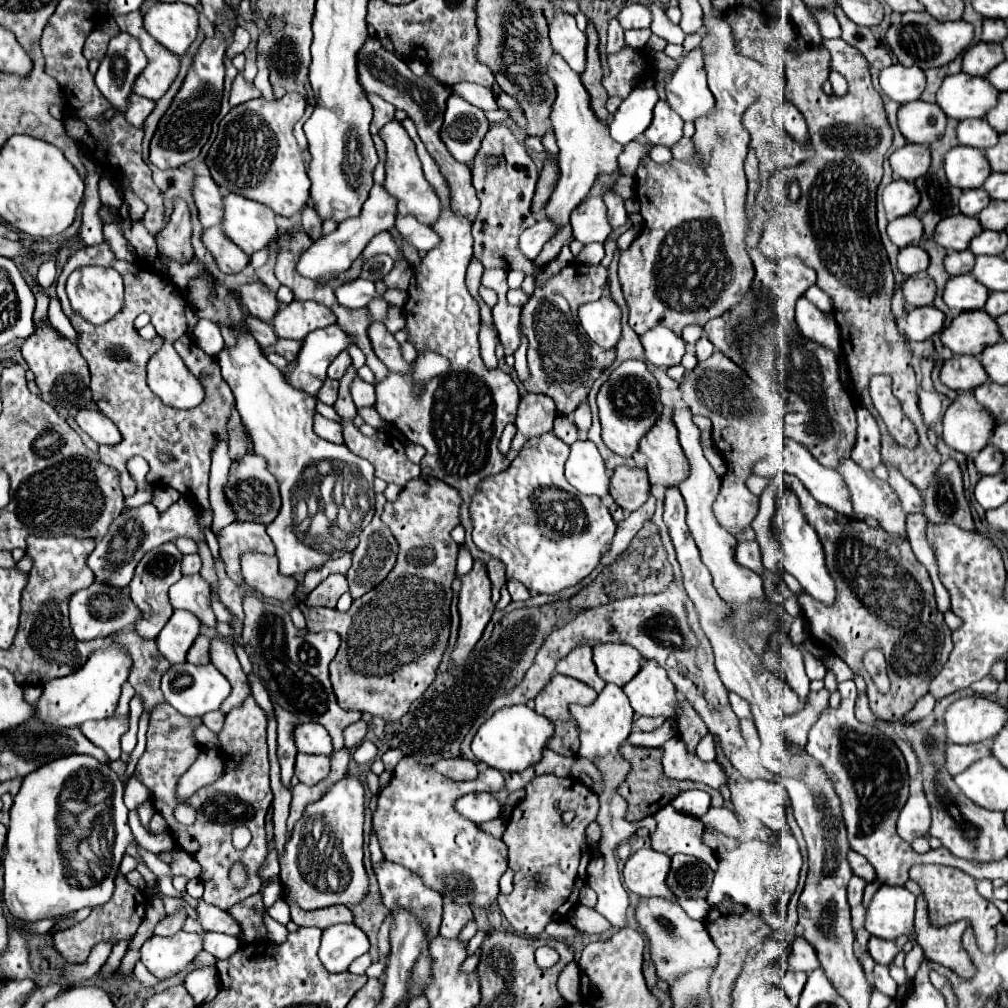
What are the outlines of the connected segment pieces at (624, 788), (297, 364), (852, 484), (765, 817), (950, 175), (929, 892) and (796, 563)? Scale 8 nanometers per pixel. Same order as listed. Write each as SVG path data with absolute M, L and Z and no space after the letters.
M623 743L619 751L631 763L631 771L629 771L627 779L617 789L619 795L627 801L626 820L639 821L639 819L643 819L647 815L653 815L655 811L665 807L677 793L687 791L687 789L703 789L703 791L707 791L711 795L711 807L723 807L723 795L719 791L715 791L711 787L705 787L703 783L677 781L677 779L665 777L663 767L661 767L661 749L641 749L641 747L633 747L629 743Z
M329 325L329 327L323 327L323 329L317 329L317 331L311 331L303 343L301 343L301 349L297 353L297 359L293 361L293 369L291 371L285 371L285 377L287 377L287 383L291 383L294 388L302 390L307 394L315 397L316 410L326 418L330 418L337 422L341 422L341 418L333 409L333 406L328 406L319 401L317 394L325 377L327 377L327 367L331 363L331 359L335 359L343 349L347 349L347 345L351 343L351 339L347 337L347 333L341 331L339 325Z
M841 459L841 463L835 467L835 471L845 479L845 485L849 489L849 497L851 497L851 505L855 509L855 515L859 519L871 515L879 521L879 525L887 531L887 533L897 533L901 537L905 535L905 511L901 507L901 503L897 501L897 495L893 495L895 491L889 487L887 481L877 479L871 471L865 471L863 467L859 467L857 463L853 463L853 459Z
M741 781L733 787L733 809L739 819L755 817L773 831L789 831L785 819L785 789L775 781Z
M953 147L945 155L945 173L949 183L955 187L965 189L977 189L983 185L983 181L991 175L989 163L981 149L975 147Z
M917 865L911 867L909 871L911 879L921 887L925 901L927 901L927 911L929 911L929 921L933 927L943 927L949 923L955 923L959 919L971 919L973 921L973 929L977 933L977 941L979 947L983 951L991 951L995 945L995 925L1003 921L1003 915L999 913L999 909L985 901L975 885L977 881L973 881L969 875L963 875L963 871L945 867L945 865Z
M785 489L779 497L777 497L777 509L783 517L783 541L781 541L782 532L775 531L774 537L781 543L781 551L783 551L783 565L785 569L801 583L801 587L813 595L815 599L823 601L823 603L833 603L835 599L835 585L831 575L827 573L825 567L825 557L823 557L823 547L821 541L817 537L817 533L813 531L813 527L809 527L809 523L803 519L805 515L801 513L799 501L793 495L793 491Z

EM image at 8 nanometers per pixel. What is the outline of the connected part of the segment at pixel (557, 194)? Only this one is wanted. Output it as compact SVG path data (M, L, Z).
M553 53L553 59L549 61L549 77L555 83L555 103L551 107L551 123L557 137L557 145L561 147L557 161L559 161L559 183L553 191L549 203L543 207L543 217L553 219L557 223L557 231L561 231L565 225L569 225L571 211L589 195L589 189L593 187L597 173L617 173L619 163L617 157L621 155L623 147L615 143L609 137L609 129L605 123L597 121L589 107L589 95L579 79L579 73L575 73L561 55Z

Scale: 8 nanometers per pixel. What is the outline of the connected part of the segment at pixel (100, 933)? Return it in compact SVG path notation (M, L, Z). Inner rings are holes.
M119 875L115 879L115 893L105 905L93 907L91 915L85 921L81 921L79 925L71 927L69 931L59 931L53 935L55 949L71 963L85 963L93 945L97 945L99 941L103 941L103 939L115 939L115 941L131 939L135 935L137 927L141 925L141 921L145 919L145 903L147 903L147 897L139 889L135 889L133 885L127 883L125 875Z

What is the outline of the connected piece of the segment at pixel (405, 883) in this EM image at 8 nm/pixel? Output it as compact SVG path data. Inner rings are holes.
M389 861L373 863L373 871L379 881L383 905L387 909L405 907L413 911L417 917L427 917L431 923L431 935L427 935L427 943L439 933L441 913L443 913L443 897L427 887L419 875L409 873L405 867Z

